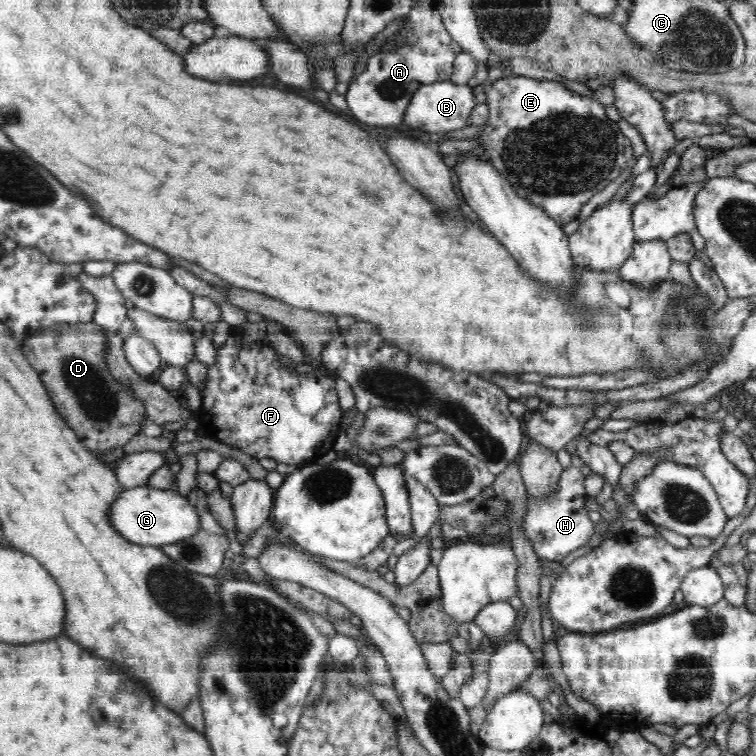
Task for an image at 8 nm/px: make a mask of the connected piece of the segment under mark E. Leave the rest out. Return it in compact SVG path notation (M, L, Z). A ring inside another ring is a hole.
M515 74L484 86L484 92L490 118L478 136L480 146L486 148L480 158L493 166L518 196L539 206L561 227L578 219L580 209L594 194L614 182L629 165L635 165L631 140L608 118L605 106L594 98L578 95L556 81Z

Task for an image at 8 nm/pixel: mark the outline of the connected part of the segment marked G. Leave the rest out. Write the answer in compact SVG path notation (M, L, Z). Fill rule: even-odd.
M147 484L120 490L109 506L109 522L113 530L128 541L157 547L183 542L187 536L196 534L201 528L198 512L185 495L176 490L150 488Z

